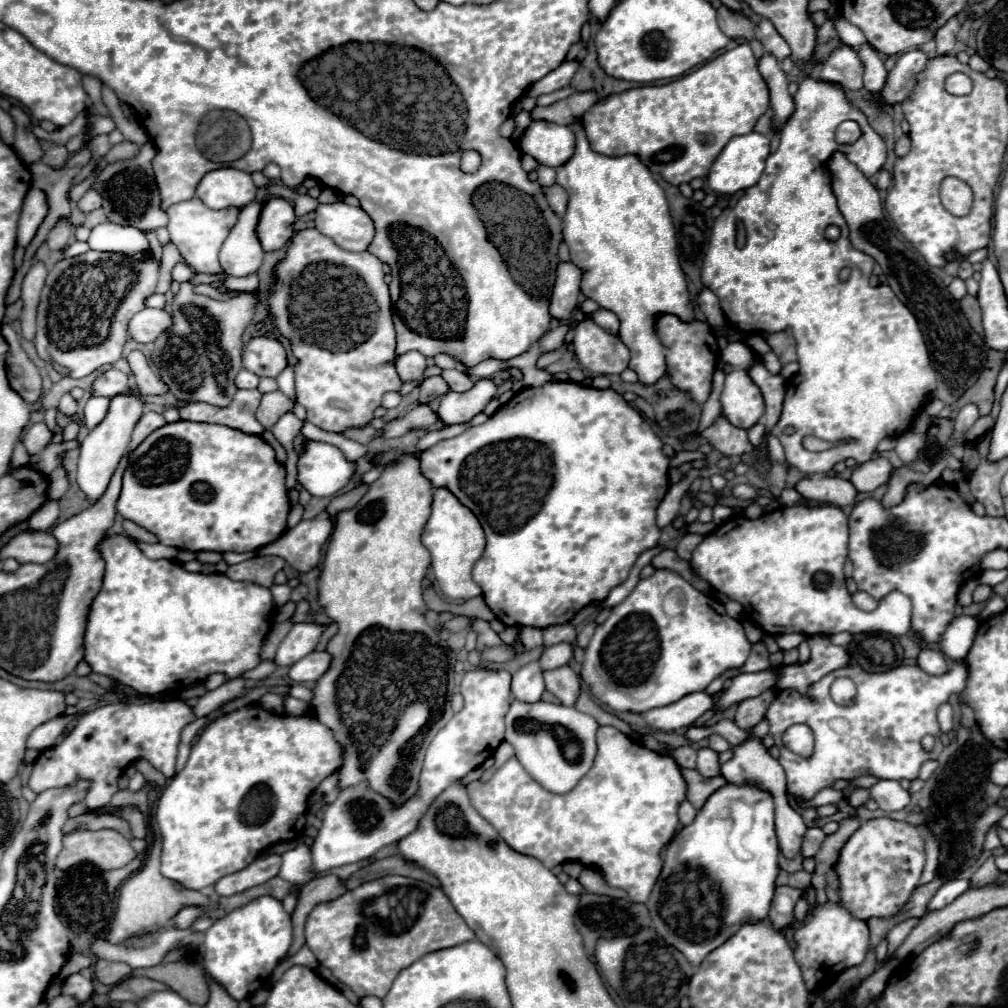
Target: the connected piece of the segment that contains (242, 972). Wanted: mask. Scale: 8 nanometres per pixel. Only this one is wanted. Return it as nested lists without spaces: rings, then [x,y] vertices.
[[[264,895],[226,913],[204,933],[204,971],[212,981],[224,985],[234,999],[242,1001],[248,999],[256,989],[264,987],[274,967],[286,957],[290,943],[290,915],[284,911],[278,899]]]

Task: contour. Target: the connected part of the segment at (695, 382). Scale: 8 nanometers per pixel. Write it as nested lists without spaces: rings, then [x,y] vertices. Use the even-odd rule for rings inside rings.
[[[658,315],[654,329],[658,333],[660,345],[666,351],[666,373],[672,385],[688,393],[696,403],[704,403],[712,391],[712,375],[718,361],[718,341],[712,327],[706,321],[682,321],[676,315]]]

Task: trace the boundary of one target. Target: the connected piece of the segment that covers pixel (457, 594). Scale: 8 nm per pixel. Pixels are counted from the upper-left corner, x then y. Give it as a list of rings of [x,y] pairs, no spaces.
[[[438,487],[434,489],[434,503],[432,515],[424,527],[422,543],[432,555],[432,569],[434,577],[442,589],[442,593],[450,599],[472,599],[482,595],[482,589],[472,581],[472,567],[480,559],[486,539],[480,521],[476,515],[462,505],[448,489]]]

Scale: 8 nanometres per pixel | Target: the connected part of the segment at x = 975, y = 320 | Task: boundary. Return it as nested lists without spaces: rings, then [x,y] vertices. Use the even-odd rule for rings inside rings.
[[[966,295],[966,297],[960,301],[960,307],[962,307],[962,313],[966,315],[966,319],[970,321],[972,329],[976,329],[976,333],[982,335],[982,313],[980,313],[980,305],[978,305],[976,297]]]

